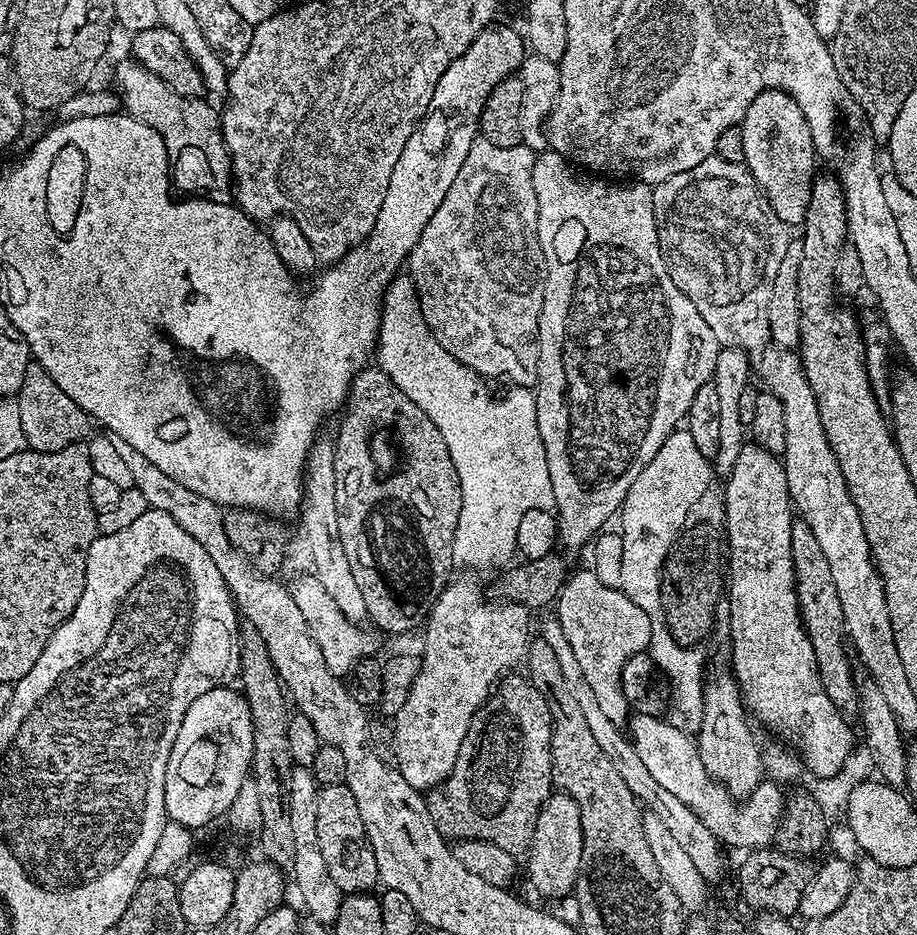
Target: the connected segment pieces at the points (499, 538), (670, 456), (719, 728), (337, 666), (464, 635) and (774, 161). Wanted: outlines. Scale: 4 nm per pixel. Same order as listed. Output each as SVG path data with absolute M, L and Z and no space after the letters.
M407 274L397 275L396 279L388 286L386 293L382 298L382 317L380 319L380 334L378 343L374 349L375 359L378 365L383 369L388 369L392 376L396 377L396 383L400 388L407 389L409 396L415 397L416 402L431 413L433 420L442 432L442 442L446 442L447 449L450 450L450 458L454 460L455 469L458 470L458 476L461 478L462 486L462 510L458 519L458 530L454 530L454 546L452 547L452 563L464 568L492 568L495 564L507 565L513 555L517 555L516 539L518 538L518 526L521 525L521 519L525 517L528 510L542 510L543 508L555 509L554 490L550 482L550 466L547 462L546 450L544 449L544 439L538 432L538 414L536 413L536 394L531 387L528 386L512 386L507 390L505 396L492 397L488 393L485 381L477 372L470 370L462 362L458 362L458 358L454 358L454 354L450 354L438 342L438 338L434 338L434 334L426 326L424 316L420 312L420 301L416 290L416 284L412 281L412 277Z
M677 430L662 442L658 454L634 478L634 486L624 499L624 565L622 566L622 590L634 603L649 614L660 612L662 573L665 571L664 555L668 548L656 540L672 540L688 520L688 511L696 500L696 464L688 460L690 437L687 431Z
M727 655L716 656L713 660L711 657L704 686L704 711L699 717L699 720L701 719L700 734L698 733L699 749L702 762L708 772L711 772L737 798L747 797L753 788L757 788L762 783L760 771L763 770L764 764L760 761L760 744L756 741L755 734L752 733L752 724L748 721L748 716L750 717L750 712L746 707L740 686L736 683L729 657Z
M307 574L296 579L291 582L290 589L332 673L339 676L347 675L357 661L374 654L372 652L376 648L375 636L362 630L364 628L361 625L350 621L340 612L336 602L328 595L315 575Z
M453 579L438 598L431 616L426 621L428 633L424 636L420 673L402 710L398 710L394 717L398 746L395 767L402 774L402 778L410 782L410 786L431 790L451 774L458 758L458 750L466 738L466 730L470 730L470 722L476 717L476 712L492 695L501 677L511 673L515 669L512 667L519 660L521 663L529 651L529 609L523 604L492 600L484 600L479 586L474 581Z
M771 88L750 102L750 110L746 110L738 126L746 149L744 164L760 184L770 206L774 206L774 214L789 226L803 225L812 186L818 175L818 153L806 114L802 114L802 106L798 106L798 102L781 88Z

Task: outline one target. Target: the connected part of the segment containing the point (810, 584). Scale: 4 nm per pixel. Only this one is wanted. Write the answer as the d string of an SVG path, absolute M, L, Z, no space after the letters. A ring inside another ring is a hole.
M802 518L793 521L791 526L791 560L795 568L796 597L799 598L801 617L814 646L817 671L820 673L824 692L837 708L852 714L860 706L859 685L846 652L847 627L842 602L830 571L830 562L818 545L809 524Z

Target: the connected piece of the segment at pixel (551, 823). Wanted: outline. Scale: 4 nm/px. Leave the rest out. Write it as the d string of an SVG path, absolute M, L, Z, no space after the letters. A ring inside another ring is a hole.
M553 791L536 823L536 835L527 849L528 876L544 896L564 896L573 891L584 863L584 830L578 802L568 792Z

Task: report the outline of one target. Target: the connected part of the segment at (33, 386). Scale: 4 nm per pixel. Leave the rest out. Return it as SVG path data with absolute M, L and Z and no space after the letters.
M29 363L15 401L22 418L26 445L33 452L57 452L71 444L81 443L89 435L88 413L81 410L78 402L74 402L74 398L70 398L70 394L66 394L66 390L55 383L54 378L50 378L50 374L40 364Z

